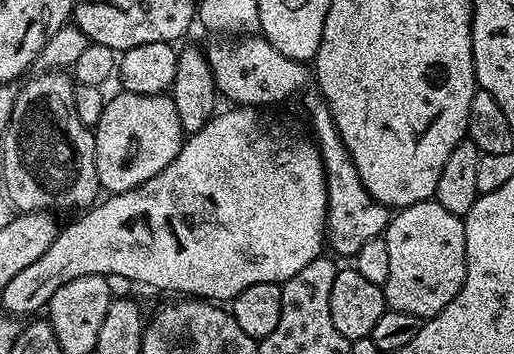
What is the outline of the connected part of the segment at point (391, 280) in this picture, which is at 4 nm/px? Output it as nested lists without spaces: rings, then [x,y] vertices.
[[[435,201],[410,205],[399,208],[389,218],[388,228],[383,236],[386,241],[386,250],[390,256],[390,277],[384,282],[384,301],[393,311],[414,313],[421,321],[432,318],[462,289],[466,277],[466,233],[464,220],[461,216],[450,213],[450,209],[442,209],[442,205]]]

